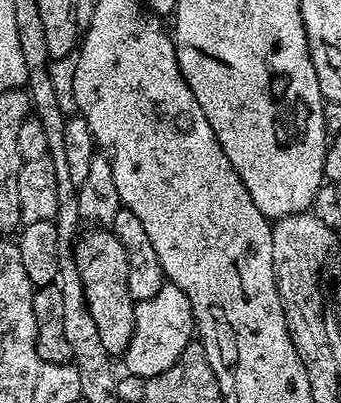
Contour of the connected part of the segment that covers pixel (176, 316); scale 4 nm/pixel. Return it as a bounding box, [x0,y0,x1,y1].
[124,282,196,380]

